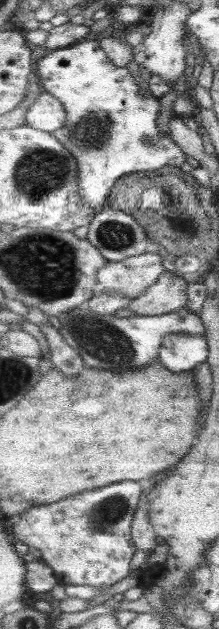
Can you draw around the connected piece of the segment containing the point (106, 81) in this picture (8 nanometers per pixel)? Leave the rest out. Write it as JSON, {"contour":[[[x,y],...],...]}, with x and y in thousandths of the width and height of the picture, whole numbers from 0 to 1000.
{"contour":[[[443,64],[347,67],[320,75],[237,79],[169,99],[192,145],[256,153],[311,178],[311,196],[242,216],[333,243],[361,261],[361,291],[379,324],[461,334],[475,318],[507,308],[534,286],[616,273],[689,273],[744,264],[822,266],[854,259],[854,243],[808,229],[781,211],[735,210],[717,191],[735,181],[735,162],[689,148],[644,143],[616,116],[553,108],[511,97]]]}

